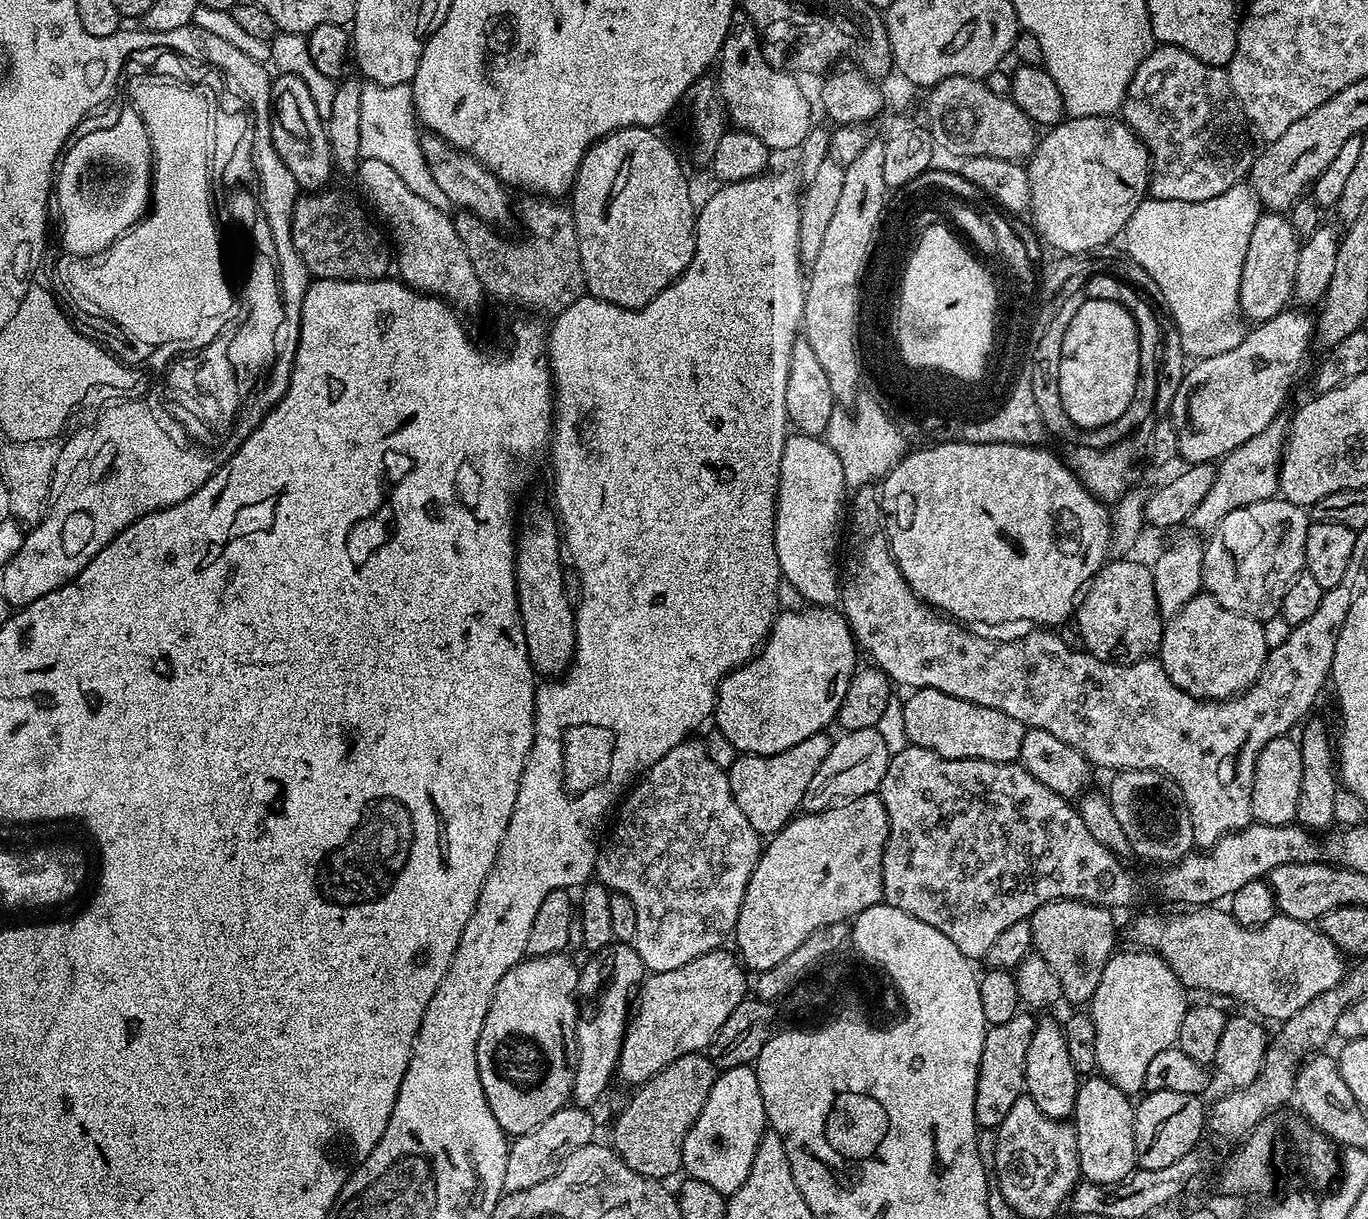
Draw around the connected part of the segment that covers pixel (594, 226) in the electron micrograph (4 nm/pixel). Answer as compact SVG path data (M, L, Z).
M623 128L603 136L596 144L589 146L588 153L578 166L576 181L572 183L570 207L574 226L578 230L578 250L582 250L582 270L588 287L587 295L610 302L619 308L645 308L655 296L662 294L662 290L666 290L666 286L670 286L682 275L686 266L690 266L690 258L694 258L698 208L695 203L692 205L692 192L688 189L688 180L684 177L684 168L680 165L679 158L672 153L671 146L658 133L659 131L651 128Z

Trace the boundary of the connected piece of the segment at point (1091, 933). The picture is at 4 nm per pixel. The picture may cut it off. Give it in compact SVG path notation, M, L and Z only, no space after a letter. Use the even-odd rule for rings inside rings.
M1055 900L1054 902L1046 902L1046 906L1038 906L1038 910L1032 917L1032 946L1033 949L1042 958L1046 958L1046 962L1050 966L1050 970L1054 970L1054 975L1058 977L1058 986L1060 987L1060 995L1065 1001L1076 1004L1072 1006L1084 1006L1091 1001L1094 990L1098 990L1098 982L1102 978L1102 970L1106 966L1106 962L1112 957L1116 944L1116 924L1112 921L1113 913L1109 909L1103 908L1100 904L1088 904L1084 900Z

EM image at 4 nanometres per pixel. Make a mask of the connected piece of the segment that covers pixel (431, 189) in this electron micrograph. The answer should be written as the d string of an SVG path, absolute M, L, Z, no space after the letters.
M365 83L362 90L362 142L361 157L379 158L388 163L402 177L402 182L418 194L418 198L426 198L430 206L442 209L449 207L446 194L438 182L434 182L434 174L430 174L430 166L426 166L426 158L420 145L421 133L414 119L412 106L412 85L382 86L381 84Z

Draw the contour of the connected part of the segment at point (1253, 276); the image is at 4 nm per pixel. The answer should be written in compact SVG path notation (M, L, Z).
M1265 211L1258 222L1254 222L1254 234L1250 234L1250 246L1246 246L1246 262L1242 266L1240 283L1240 312L1245 321L1269 320L1289 307L1301 243L1301 237L1296 235L1287 215L1279 211Z

